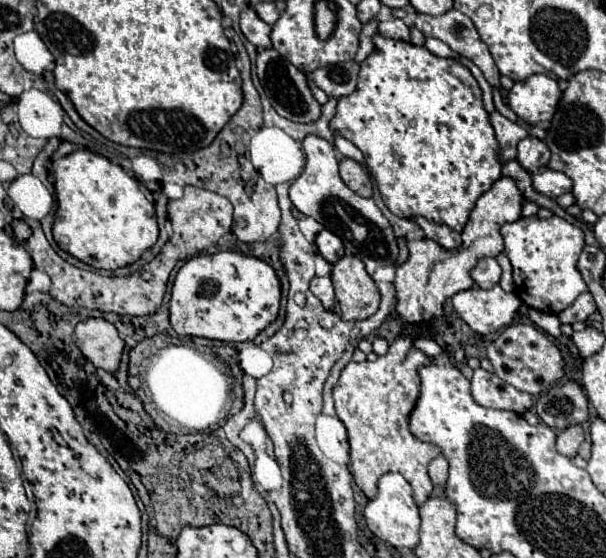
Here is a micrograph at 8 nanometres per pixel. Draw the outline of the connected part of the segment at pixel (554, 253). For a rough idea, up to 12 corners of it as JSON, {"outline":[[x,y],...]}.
{"outline":[[563,218],[507,230],[515,294],[563,312],[587,290],[583,232]]}

